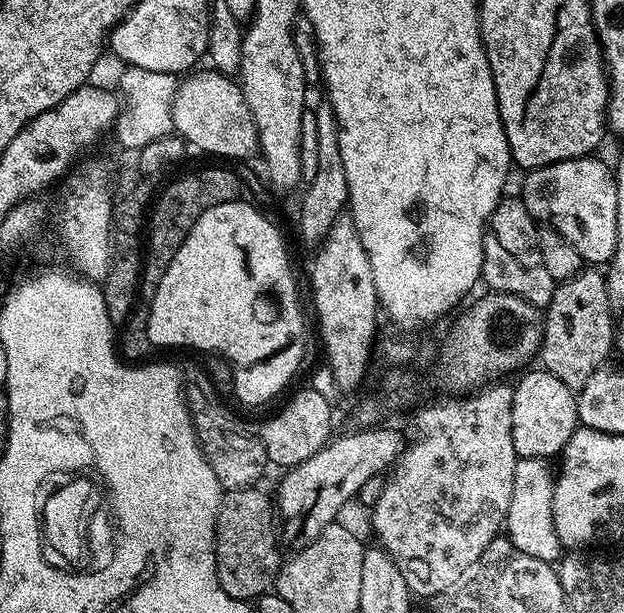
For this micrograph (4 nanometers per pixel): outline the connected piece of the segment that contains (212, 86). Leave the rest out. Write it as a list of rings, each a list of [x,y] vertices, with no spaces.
[[[216,69],[208,70],[198,70],[180,80],[173,105],[173,131],[190,148],[198,147],[209,155],[222,155],[225,159],[245,159],[258,150],[257,126],[241,92],[240,82]]]

